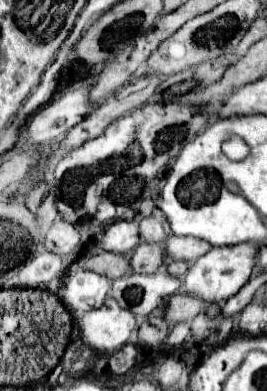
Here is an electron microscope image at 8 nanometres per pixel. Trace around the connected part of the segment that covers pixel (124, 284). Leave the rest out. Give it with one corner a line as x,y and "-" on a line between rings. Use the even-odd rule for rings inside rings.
166,270
156,274
128,274
112,282
112,298
134,314
150,314
180,288
180,280

